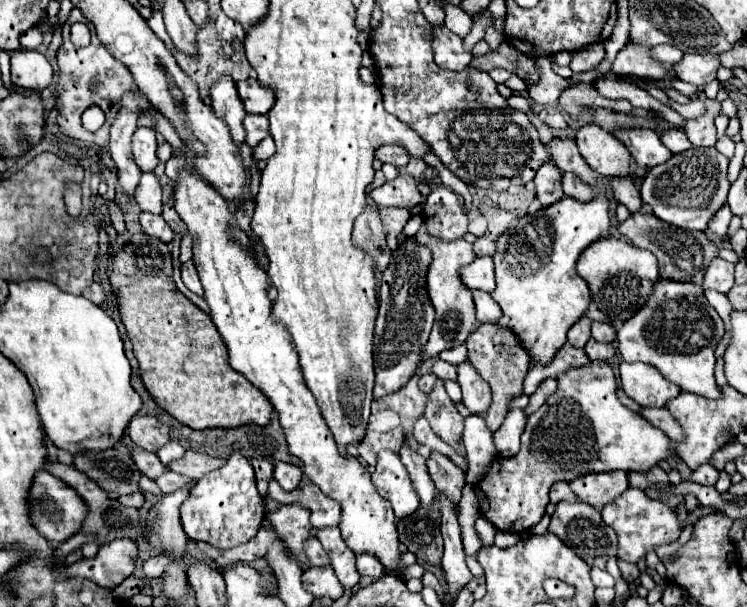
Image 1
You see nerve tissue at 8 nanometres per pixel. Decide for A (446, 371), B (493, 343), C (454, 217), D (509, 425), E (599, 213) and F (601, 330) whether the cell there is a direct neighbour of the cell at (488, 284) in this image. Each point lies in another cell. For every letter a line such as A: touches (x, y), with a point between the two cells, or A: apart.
A: apart
B: apart
C: apart
D: apart
E: touches (494, 275)
F: apart

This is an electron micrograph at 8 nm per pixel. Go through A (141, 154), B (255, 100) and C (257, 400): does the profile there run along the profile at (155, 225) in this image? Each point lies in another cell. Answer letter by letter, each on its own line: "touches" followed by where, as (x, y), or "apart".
A: apart
B: apart
C: touches (156, 237)

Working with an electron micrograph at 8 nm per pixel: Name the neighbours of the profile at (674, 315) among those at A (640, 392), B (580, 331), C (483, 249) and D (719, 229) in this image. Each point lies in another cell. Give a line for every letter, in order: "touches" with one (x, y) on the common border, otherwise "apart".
A: touches (656, 369)
B: apart
C: apart
D: apart

